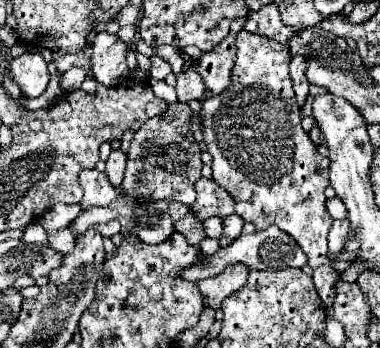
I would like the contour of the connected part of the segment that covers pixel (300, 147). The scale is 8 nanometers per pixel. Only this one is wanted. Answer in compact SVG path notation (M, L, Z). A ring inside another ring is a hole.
M239 31L235 65L231 69L231 85L225 93L215 95L213 99L205 99L201 107L205 127L203 141L207 143L207 151L213 157L213 179L235 199L235 213L245 221L251 221L257 229L277 225L279 229L289 233L307 253L309 265L313 269L311 277L315 289L321 301L331 307L333 285L339 273L327 259L327 233L333 223L331 215L325 209L325 189L329 187L329 159L317 151L309 135L301 129L301 111L295 103L293 85L289 79L289 61L289 47L285 47L283 43Z

